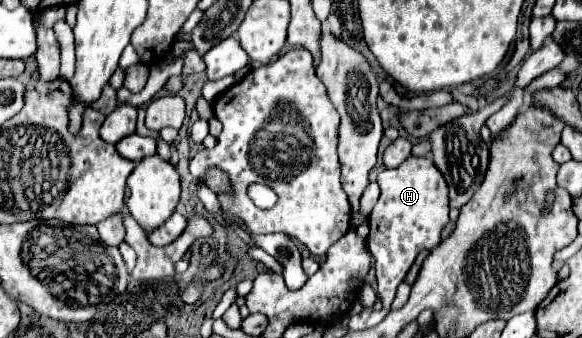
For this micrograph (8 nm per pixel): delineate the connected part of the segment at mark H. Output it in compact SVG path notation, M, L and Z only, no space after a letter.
M409 156L399 168L383 170L377 176L381 196L369 216L371 232L367 236L367 248L375 258L377 268L377 292L383 300L383 310L373 312L375 322L381 322L389 312L389 304L395 298L397 286L405 280L411 264L421 250L431 250L441 242L441 232L449 222L449 196L447 184L429 156Z

